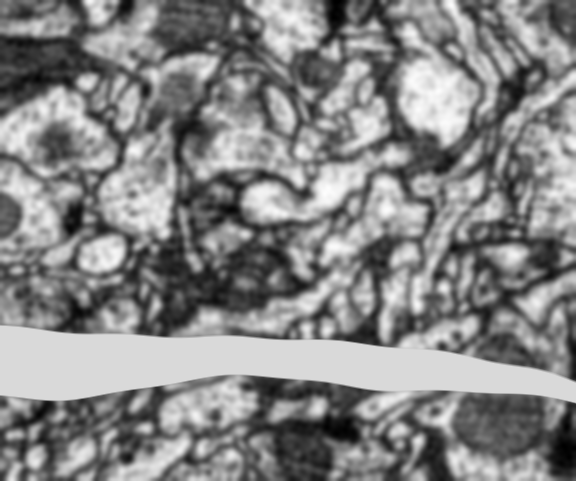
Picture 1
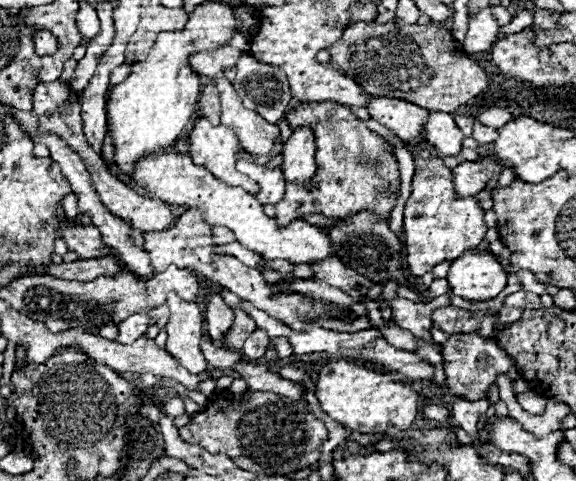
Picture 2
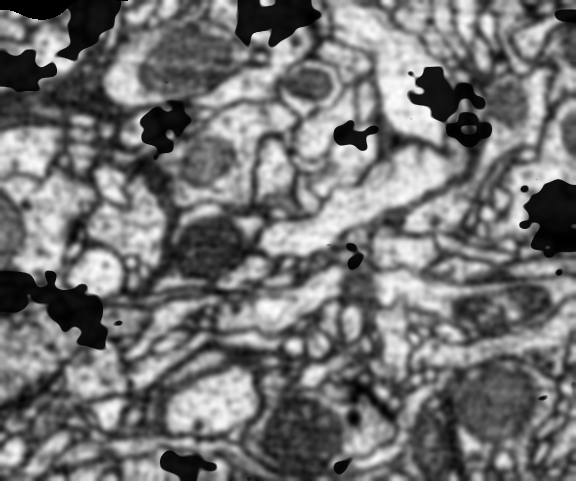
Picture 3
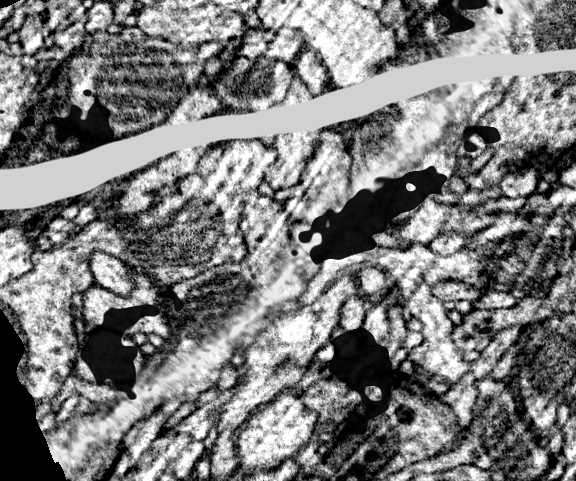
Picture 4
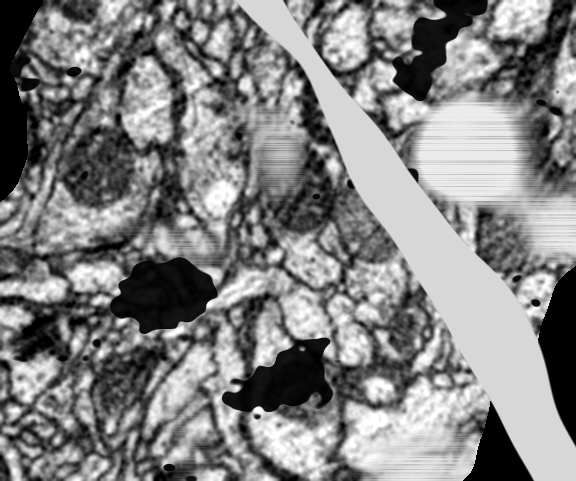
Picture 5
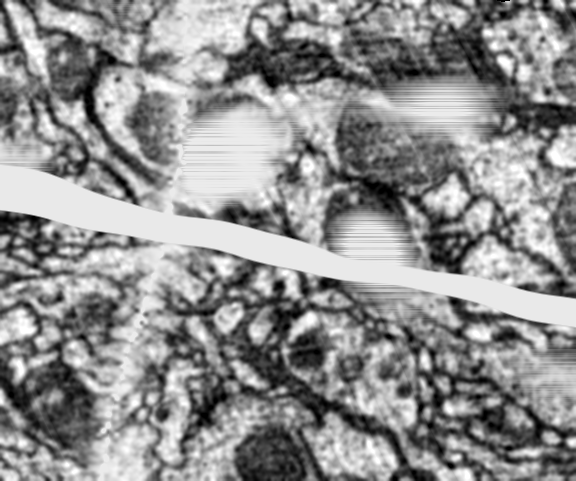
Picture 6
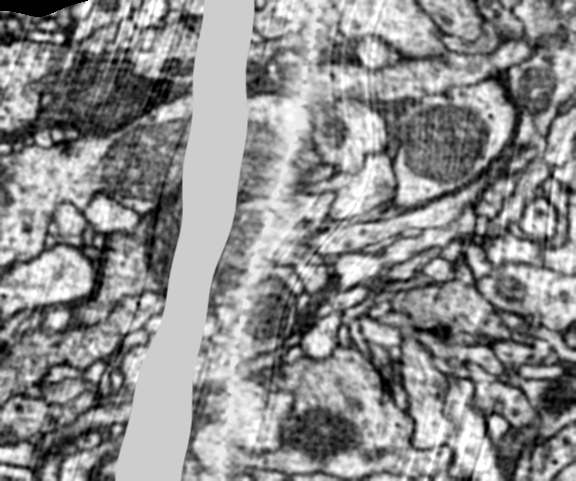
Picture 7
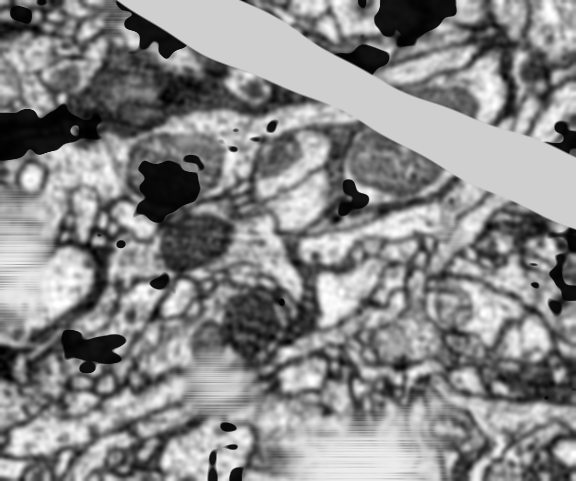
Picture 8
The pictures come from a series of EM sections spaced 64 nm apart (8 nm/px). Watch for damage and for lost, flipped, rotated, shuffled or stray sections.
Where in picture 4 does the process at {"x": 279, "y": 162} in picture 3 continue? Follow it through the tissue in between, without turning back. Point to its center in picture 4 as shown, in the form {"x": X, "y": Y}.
{"x": 212, "y": 310}

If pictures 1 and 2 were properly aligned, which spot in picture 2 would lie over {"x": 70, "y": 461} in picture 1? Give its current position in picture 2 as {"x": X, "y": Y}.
{"x": 502, "y": 433}

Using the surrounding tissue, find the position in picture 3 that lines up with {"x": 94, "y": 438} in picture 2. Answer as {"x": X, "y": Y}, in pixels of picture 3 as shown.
{"x": 481, "y": 438}

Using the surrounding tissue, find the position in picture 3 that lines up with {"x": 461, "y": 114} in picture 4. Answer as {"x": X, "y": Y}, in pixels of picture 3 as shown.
{"x": 486, "y": 165}

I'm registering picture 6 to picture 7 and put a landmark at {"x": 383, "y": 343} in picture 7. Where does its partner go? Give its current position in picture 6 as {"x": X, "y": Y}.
{"x": 202, "y": 387}

